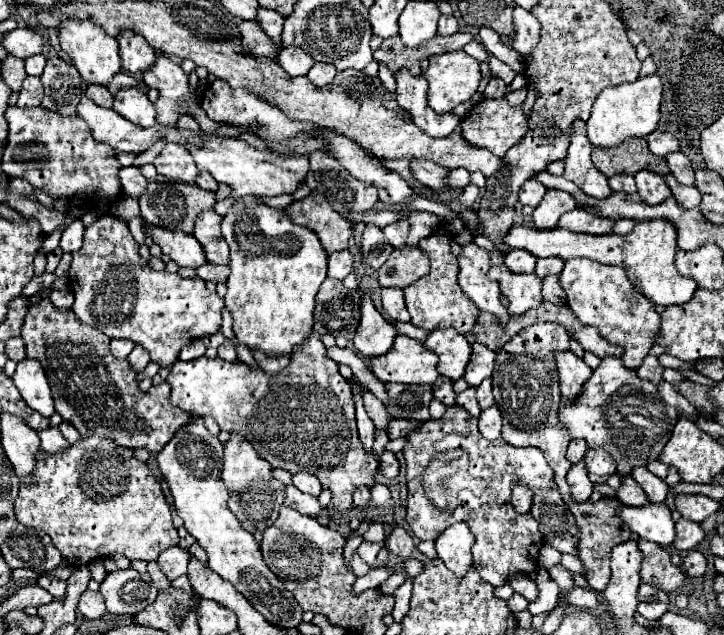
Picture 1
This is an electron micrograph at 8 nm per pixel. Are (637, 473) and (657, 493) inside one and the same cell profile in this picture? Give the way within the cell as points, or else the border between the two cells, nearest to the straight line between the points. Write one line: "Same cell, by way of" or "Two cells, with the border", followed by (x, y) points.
Same cell, by way of (657, 488)

